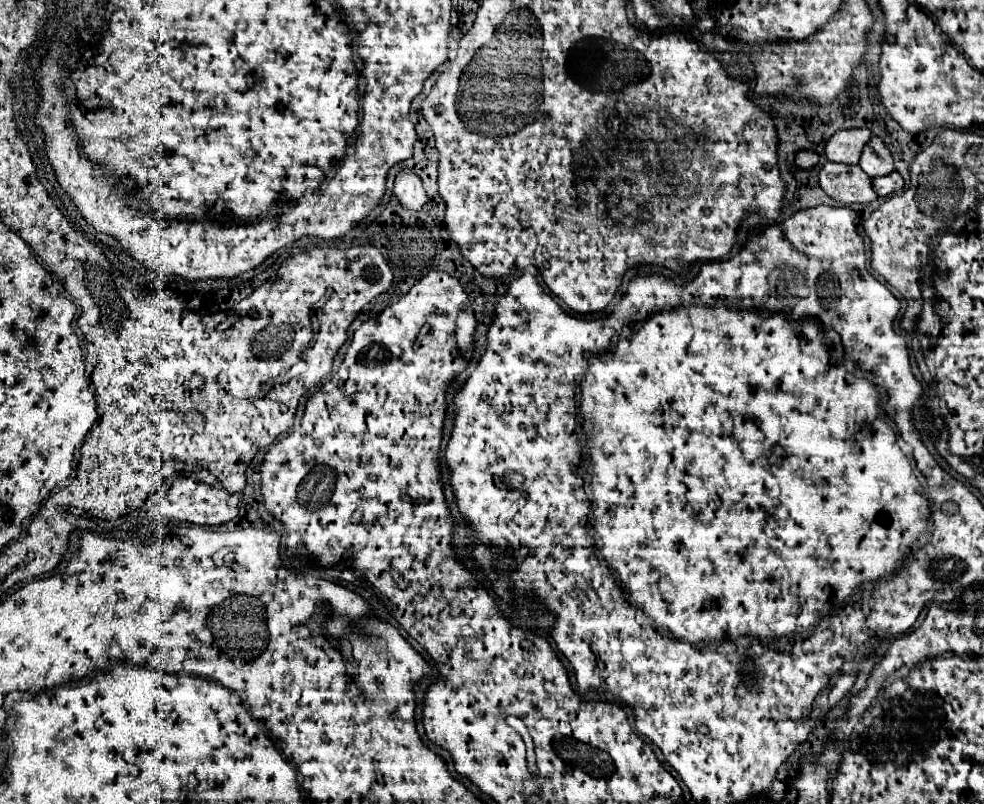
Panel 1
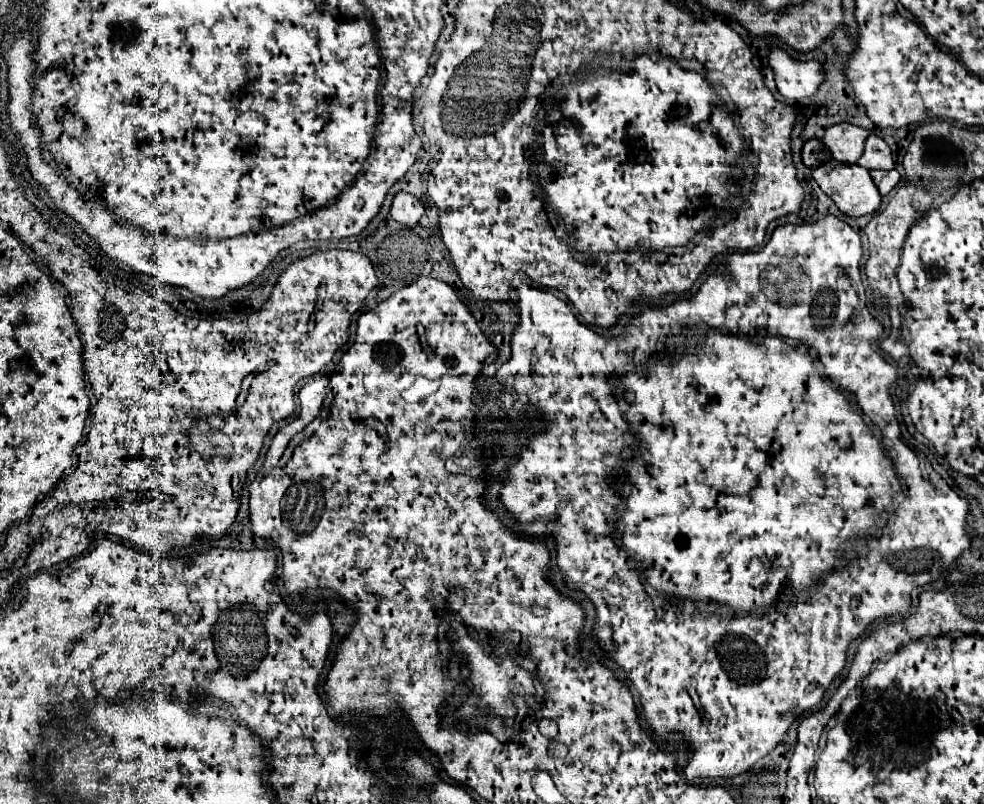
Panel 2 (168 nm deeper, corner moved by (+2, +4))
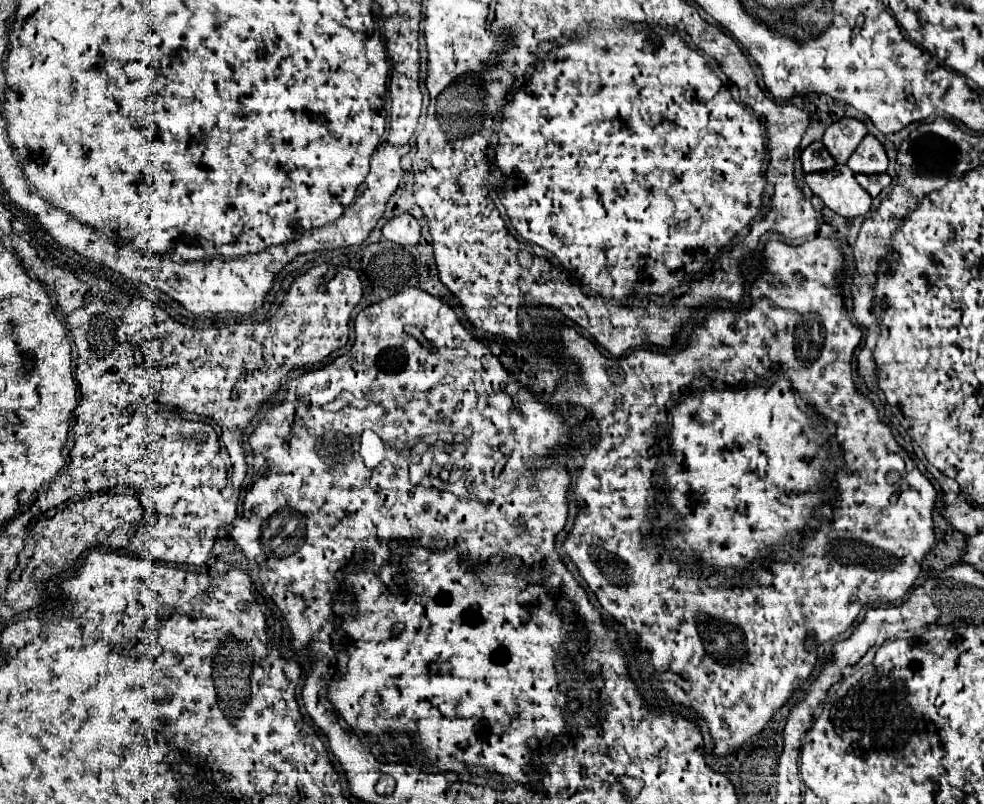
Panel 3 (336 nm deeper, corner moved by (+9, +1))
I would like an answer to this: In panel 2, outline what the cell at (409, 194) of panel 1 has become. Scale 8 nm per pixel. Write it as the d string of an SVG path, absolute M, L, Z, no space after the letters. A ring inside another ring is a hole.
M399 191L393 199L393 205L391 205L391 217L407 227L413 227L419 223L419 219L423 217L425 213L425 207L419 199L415 199L413 193L407 193L407 191Z

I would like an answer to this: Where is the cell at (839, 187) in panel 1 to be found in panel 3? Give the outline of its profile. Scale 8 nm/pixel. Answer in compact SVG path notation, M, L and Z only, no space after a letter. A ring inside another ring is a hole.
M836 164L832 170L806 174L806 184L830 210L844 218L864 216L870 210L872 198L858 186L854 172L850 172L848 166Z

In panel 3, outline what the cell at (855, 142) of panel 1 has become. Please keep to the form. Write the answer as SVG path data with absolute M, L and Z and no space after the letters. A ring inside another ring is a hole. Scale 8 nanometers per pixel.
M842 118L826 128L826 134L822 138L828 152L834 156L838 164L846 164L854 148L862 142L862 138L868 134L864 122L856 118Z

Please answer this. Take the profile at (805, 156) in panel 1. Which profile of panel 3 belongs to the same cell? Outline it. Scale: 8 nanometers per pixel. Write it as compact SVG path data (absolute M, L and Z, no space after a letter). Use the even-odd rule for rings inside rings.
M814 142L802 152L802 168L806 174L830 170L830 168L834 168L834 164L836 164L836 160L830 156L830 152L826 150L826 146L822 142Z

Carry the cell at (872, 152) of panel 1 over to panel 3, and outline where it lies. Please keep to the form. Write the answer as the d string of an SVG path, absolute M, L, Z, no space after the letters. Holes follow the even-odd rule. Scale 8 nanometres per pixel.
M868 134L852 152L846 166L856 174L880 174L888 168L888 156L884 146L872 134Z

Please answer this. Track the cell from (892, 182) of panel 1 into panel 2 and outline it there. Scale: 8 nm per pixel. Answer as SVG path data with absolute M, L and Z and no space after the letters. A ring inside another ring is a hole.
M891 169L889 173L881 173L881 171L871 171L871 177L879 189L881 195L887 195L897 183L899 183L899 171Z

